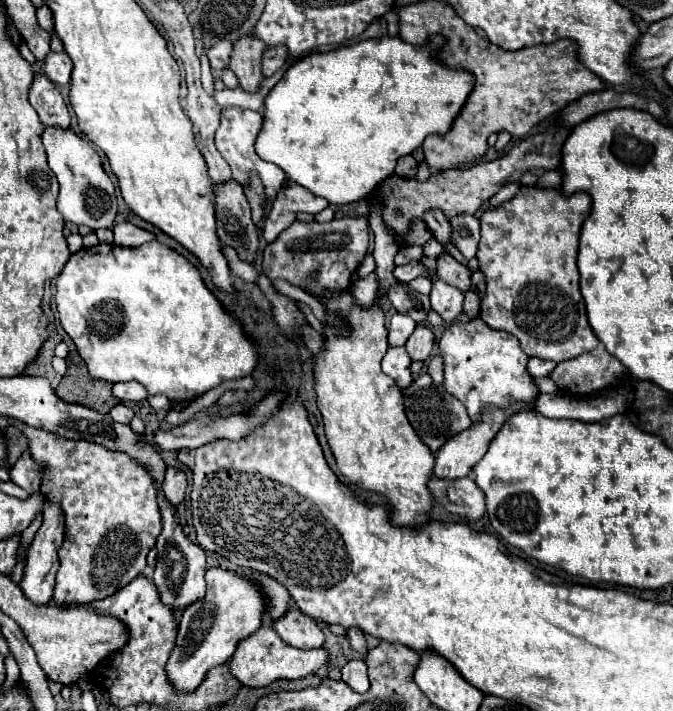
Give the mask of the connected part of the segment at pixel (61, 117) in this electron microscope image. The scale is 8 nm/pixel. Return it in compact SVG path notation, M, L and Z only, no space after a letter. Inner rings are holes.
M40 72L34 74L28 98L44 126L62 126L62 128L70 126L70 114L60 92L44 74Z

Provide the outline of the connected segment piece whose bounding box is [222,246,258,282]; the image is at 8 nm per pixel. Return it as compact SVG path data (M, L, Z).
M222 246L222 254L226 256L226 260L228 260L228 266L230 266L230 272L232 272L232 274L236 274L236 276L240 276L240 278L244 278L244 280L248 280L248 282L256 282L256 274L258 274L258 270L256 270L252 264L248 264L248 262L240 260L240 258L236 256L234 248Z

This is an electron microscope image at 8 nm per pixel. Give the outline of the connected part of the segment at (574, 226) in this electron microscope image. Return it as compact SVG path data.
M522 186L518 194L498 208L490 208L480 218L482 238L478 244L480 270L486 276L486 296L480 304L480 318L494 330L506 330L520 340L528 356L542 360L570 360L598 348L600 340L588 324L584 298L580 294L580 274L576 268L578 236L584 218L590 214L590 196L584 192L564 196L560 190Z

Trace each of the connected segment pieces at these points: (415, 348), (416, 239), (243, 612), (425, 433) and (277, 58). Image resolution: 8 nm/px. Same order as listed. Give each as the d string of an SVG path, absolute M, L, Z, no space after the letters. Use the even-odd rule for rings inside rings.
M424 324L416 326L416 330L412 332L412 336L406 342L406 350L408 350L408 356L414 362L426 362L434 352L434 334L432 334L432 330Z
M418 222L412 232L408 232L408 244L424 244L432 238L432 232L428 232L428 226L424 222Z
M210 568L206 572L206 594L182 612L176 648L166 666L170 682L180 692L194 690L210 668L230 660L236 646L262 626L268 616L268 596L264 598L262 592L264 588L250 582L242 572L224 568Z
M420 374L406 390L404 390L404 404L406 404L406 416L416 430L416 434L422 438L422 442L432 450L438 452L452 436L468 430L472 426L466 408L460 400L450 396L442 384L434 384L428 374Z
M276 46L276 48L266 50L264 56L262 56L262 72L264 72L264 76L272 76L280 68L284 68L286 58L288 58L288 54L286 54L284 46Z

